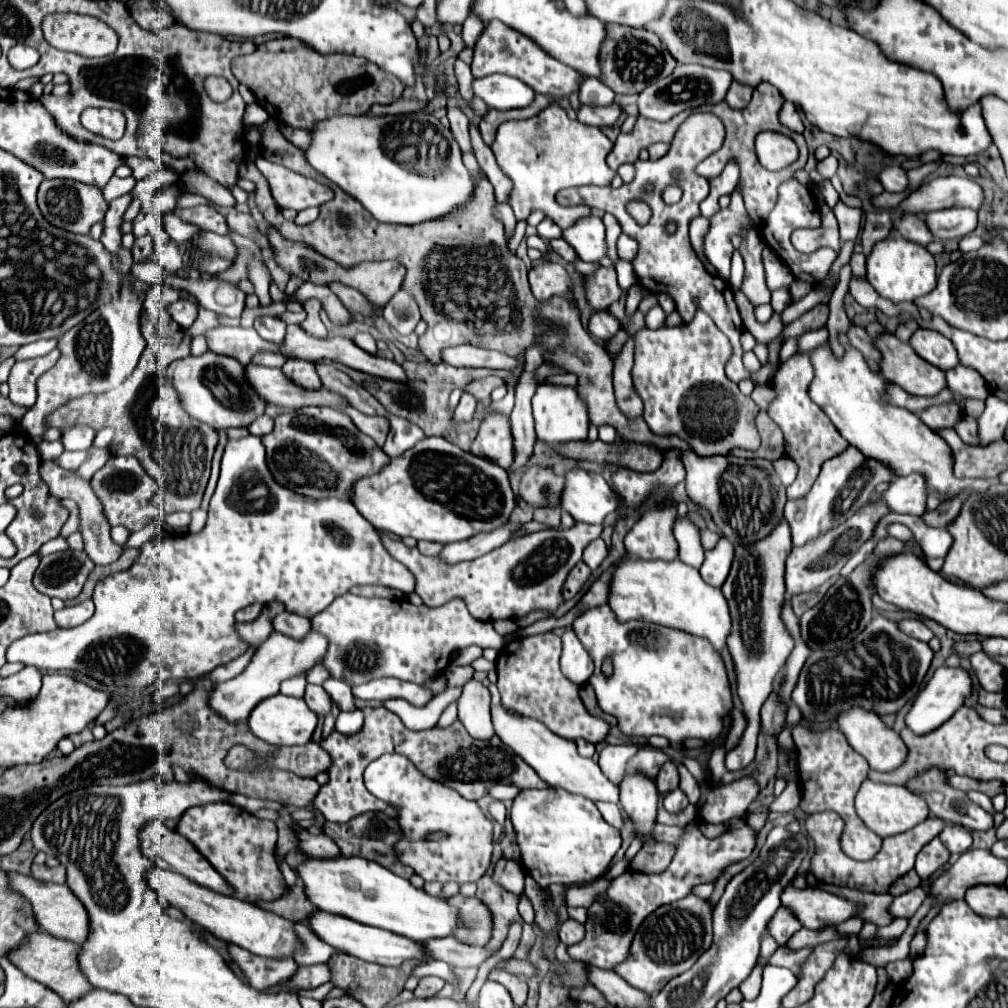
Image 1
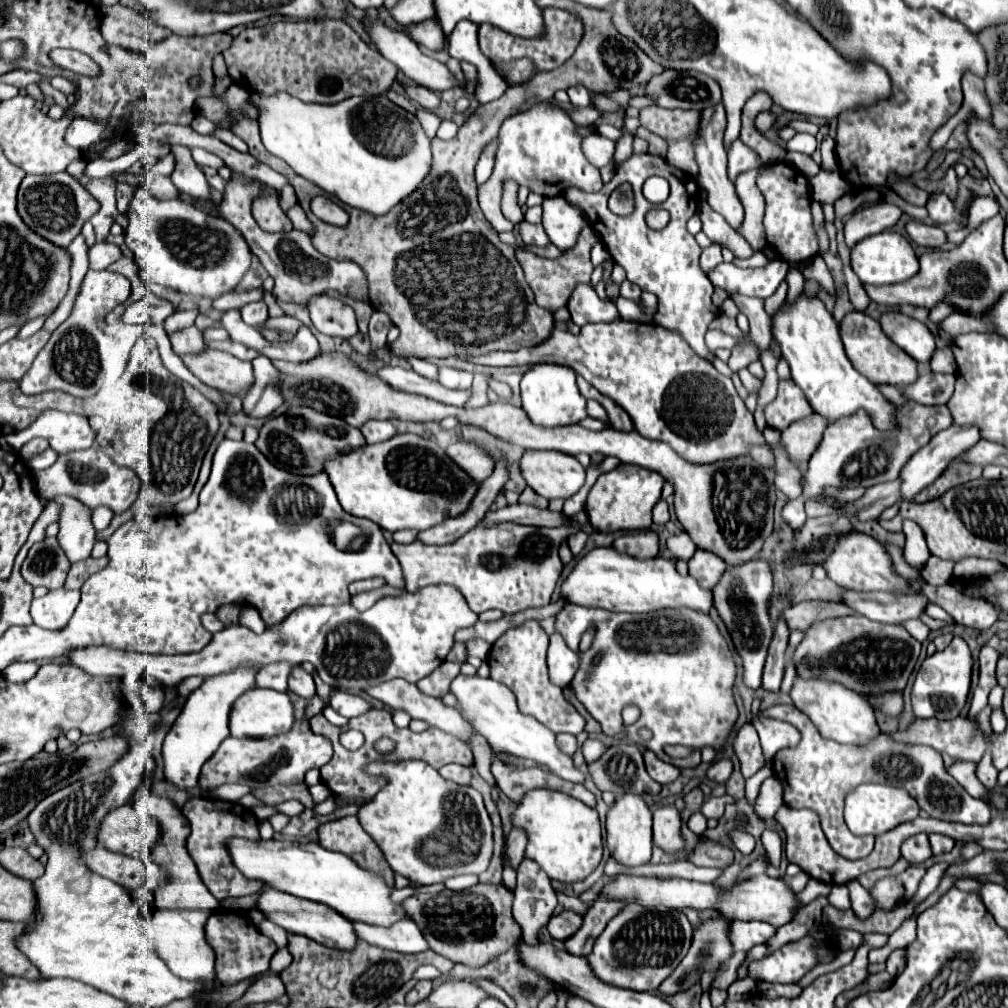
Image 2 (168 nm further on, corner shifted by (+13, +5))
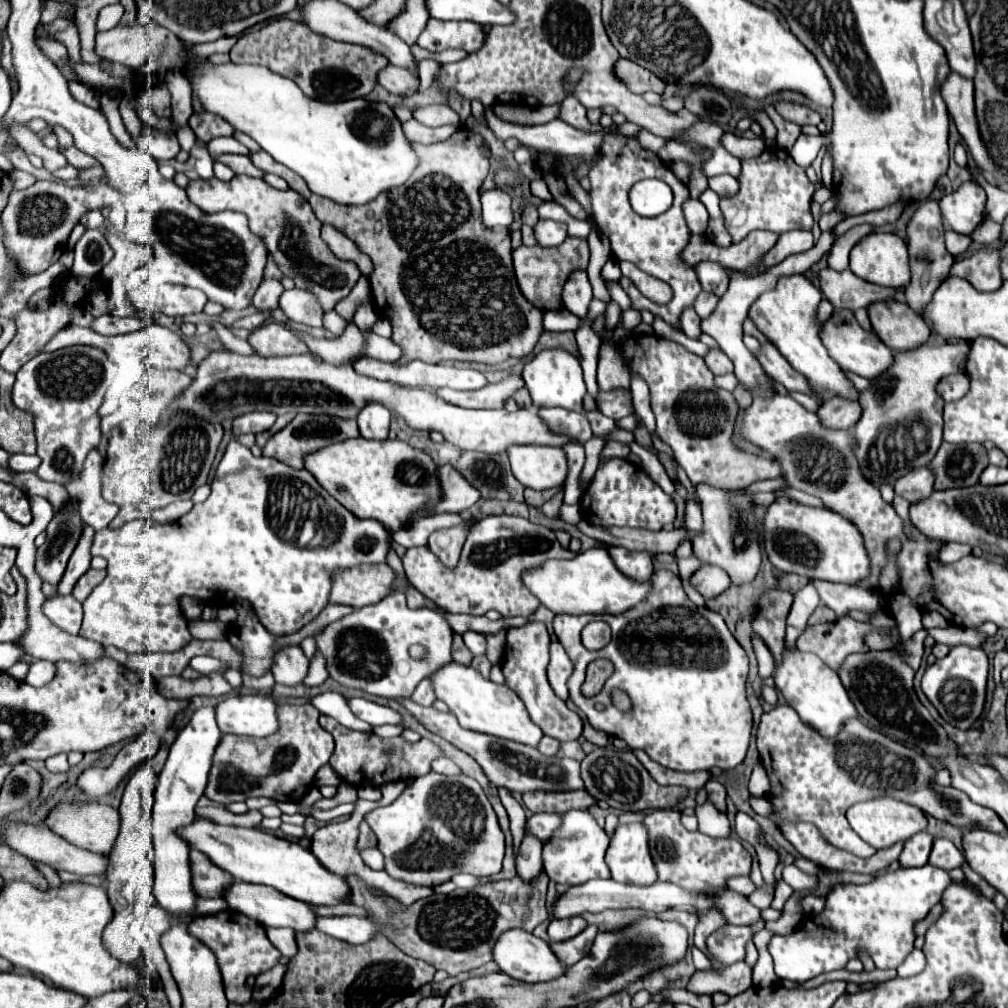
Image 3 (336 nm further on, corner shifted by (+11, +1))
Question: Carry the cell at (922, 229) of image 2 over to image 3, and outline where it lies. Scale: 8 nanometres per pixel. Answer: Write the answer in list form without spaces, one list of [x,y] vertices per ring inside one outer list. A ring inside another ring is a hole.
[[[952,230],[946,232],[946,248],[952,256],[964,254],[970,248],[970,244],[972,244],[972,238],[966,236],[966,234],[958,234],[958,232],[952,232]]]

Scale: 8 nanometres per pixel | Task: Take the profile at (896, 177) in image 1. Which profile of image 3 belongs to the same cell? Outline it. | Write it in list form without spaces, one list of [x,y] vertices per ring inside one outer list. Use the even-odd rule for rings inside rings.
[[[926,200],[918,206],[918,210],[914,212],[912,220],[908,222],[908,254],[910,254],[910,274],[912,280],[906,286],[906,302],[910,308],[914,308],[916,312],[922,314],[922,308],[932,300],[934,290],[942,284],[942,278],[948,276],[950,266],[954,264],[954,256],[946,250],[944,244],[940,244],[944,230],[940,230],[942,226],[942,212],[938,208],[938,202],[934,200]]]

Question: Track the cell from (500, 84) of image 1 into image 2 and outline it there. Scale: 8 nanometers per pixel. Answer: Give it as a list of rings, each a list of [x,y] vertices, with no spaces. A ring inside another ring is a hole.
[[[370,8],[370,10],[366,12],[366,16],[372,18],[372,26],[370,26],[370,30],[368,30],[368,36],[370,36],[372,42],[378,46],[380,54],[382,54],[386,60],[390,60],[392,64],[396,64],[398,70],[402,70],[408,78],[416,80],[418,84],[422,84],[424,88],[430,88],[430,90],[434,90],[434,92],[442,92],[442,90],[450,90],[450,88],[460,88],[460,86],[462,86],[462,84],[452,76],[452,72],[446,68],[446,64],[442,64],[442,62],[438,62],[438,60],[428,58],[426,54],[422,54],[420,48],[418,48],[418,44],[416,44],[410,36],[406,36],[406,34],[402,34],[402,32],[398,32],[398,30],[388,28],[388,26],[378,18],[378,14],[376,14],[374,8]]]

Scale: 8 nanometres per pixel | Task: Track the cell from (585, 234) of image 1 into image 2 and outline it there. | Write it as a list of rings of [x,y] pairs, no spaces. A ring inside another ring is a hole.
[[[564,196],[544,198],[542,226],[554,246],[560,250],[572,250],[578,242],[582,228],[588,224],[584,212],[572,206]]]

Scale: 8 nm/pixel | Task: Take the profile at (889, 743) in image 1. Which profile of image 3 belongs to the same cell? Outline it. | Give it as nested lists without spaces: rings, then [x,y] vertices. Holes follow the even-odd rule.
[[[784,648],[782,660],[776,664],[776,670],[772,674],[776,688],[784,694],[786,702],[798,712],[804,724],[818,730],[822,736],[836,736],[838,728],[844,724],[844,720],[854,718],[858,712],[854,704],[850,702],[838,674],[830,670],[816,654],[800,652],[798,648],[788,650]]]

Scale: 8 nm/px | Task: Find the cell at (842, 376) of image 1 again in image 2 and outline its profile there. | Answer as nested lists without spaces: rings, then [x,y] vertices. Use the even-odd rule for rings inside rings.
[[[802,294],[792,306],[784,304],[784,308],[772,318],[772,334],[780,342],[782,356],[790,364],[792,380],[802,388],[816,414],[824,416],[828,422],[838,422],[840,418],[852,416],[856,410],[864,410],[878,430],[894,432],[900,428],[894,406],[874,382],[852,366],[840,340],[840,326],[820,298],[806,298]]]

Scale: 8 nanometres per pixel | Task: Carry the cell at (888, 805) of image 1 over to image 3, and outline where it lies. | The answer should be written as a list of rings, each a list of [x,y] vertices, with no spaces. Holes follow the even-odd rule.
[[[882,796],[882,798],[858,802],[858,804],[854,804],[854,806],[848,808],[846,818],[848,818],[852,830],[854,830],[864,842],[868,842],[870,846],[874,846],[876,850],[890,848],[890,846],[894,846],[896,842],[906,842],[908,838],[912,838],[914,834],[926,830],[926,826],[928,826],[926,814],[924,814],[920,808],[910,806],[910,804],[906,804],[906,802],[898,802],[898,800],[890,798],[890,796]]]

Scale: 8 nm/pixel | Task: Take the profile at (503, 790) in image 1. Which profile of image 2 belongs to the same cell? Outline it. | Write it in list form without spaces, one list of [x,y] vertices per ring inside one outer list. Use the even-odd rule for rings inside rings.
[[[448,764],[448,766],[440,768],[438,772],[440,772],[442,778],[448,778],[448,780],[452,780],[452,782],[456,782],[456,784],[462,784],[462,786],[468,786],[468,784],[472,782],[472,772],[470,772],[470,768],[462,768],[462,766],[458,766],[458,764]]]

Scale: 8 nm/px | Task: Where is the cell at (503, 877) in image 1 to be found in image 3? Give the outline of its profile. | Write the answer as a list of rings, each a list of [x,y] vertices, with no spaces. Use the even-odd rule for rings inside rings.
[[[532,814],[528,818],[530,832],[536,834],[540,840],[548,840],[560,824],[562,824],[562,818],[558,814]]]

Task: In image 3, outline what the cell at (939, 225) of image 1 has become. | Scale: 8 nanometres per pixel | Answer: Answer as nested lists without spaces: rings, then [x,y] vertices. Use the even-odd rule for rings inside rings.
[[[962,182],[958,190],[940,200],[946,224],[960,234],[972,234],[982,224],[984,206],[986,192],[976,182]]]

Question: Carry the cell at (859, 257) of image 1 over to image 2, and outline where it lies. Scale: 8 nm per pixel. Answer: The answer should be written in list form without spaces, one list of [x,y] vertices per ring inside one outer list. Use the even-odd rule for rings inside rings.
[[[844,264],[842,266],[842,272],[844,272],[844,278],[846,278],[846,286],[848,286],[848,294],[850,294],[850,300],[854,304],[856,310],[864,310],[868,304],[870,304],[870,298],[862,286],[862,282],[858,282],[858,276],[854,274],[854,270]]]

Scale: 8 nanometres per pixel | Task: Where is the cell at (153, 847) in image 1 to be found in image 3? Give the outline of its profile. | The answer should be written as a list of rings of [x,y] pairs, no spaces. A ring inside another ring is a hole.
[[[60,802],[50,810],[50,814],[44,820],[44,826],[48,826],[60,838],[64,838],[66,842],[78,848],[98,852],[98,854],[110,854],[112,844],[118,836],[120,816],[116,808],[98,802]]]

